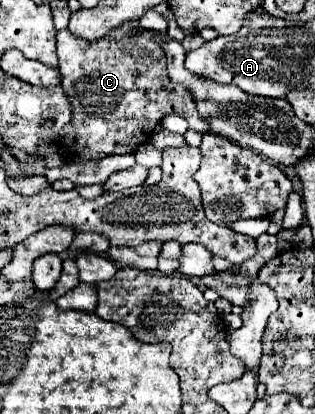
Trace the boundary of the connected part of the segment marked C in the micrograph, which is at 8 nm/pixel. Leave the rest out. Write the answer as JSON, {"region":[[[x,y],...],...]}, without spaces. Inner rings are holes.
{"region":[[[139,19],[121,23],[105,37],[97,41],[85,41],[73,35],[69,29],[57,31],[57,55],[59,55],[59,73],[61,73],[61,89],[71,103],[71,121],[59,131],[59,145],[71,155],[73,163],[87,163],[89,159],[103,159],[105,155],[127,155],[135,153],[141,143],[147,143],[153,135],[155,125],[169,113],[177,113],[191,123],[191,129],[199,133],[207,133],[207,121],[199,117],[195,107],[195,99],[191,91],[173,83],[167,75],[167,57],[161,41],[169,41],[167,35],[151,35],[151,31],[139,25]]]}

